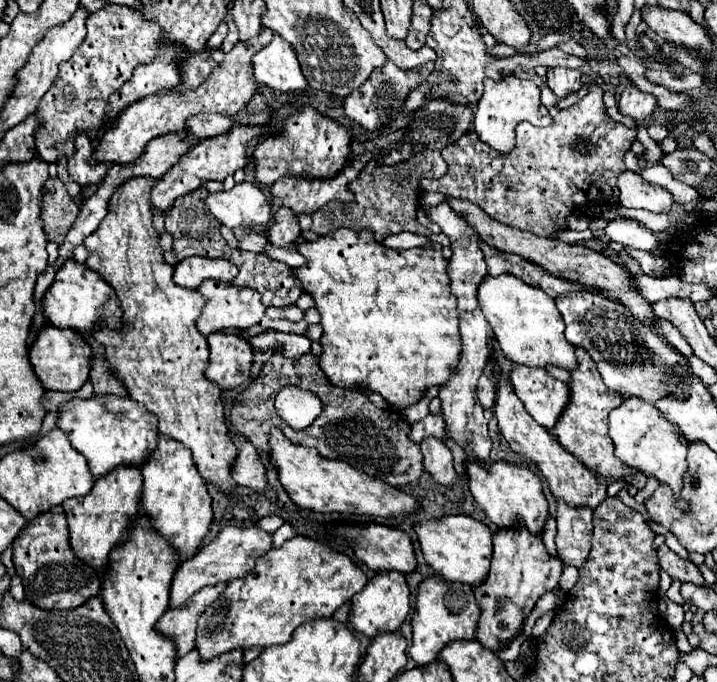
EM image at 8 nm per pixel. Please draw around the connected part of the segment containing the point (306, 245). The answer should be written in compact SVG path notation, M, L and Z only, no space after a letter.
M340 227L340 229L332 231L330 235L318 237L316 241L294 243L294 249L306 259L306 265L292 269L292 275L304 287L304 291L314 299L316 309L322 315L320 325L324 329L324 335L320 339L320 345L322 345L320 369L326 373L326 377L330 379L332 385L336 385L336 387L364 385L370 391L378 391L388 403L394 403L394 405L400 405L400 407L408 407L408 405L418 401L420 391L424 391L424 389L428 389L432 385L444 385L446 383L452 367L460 359L460 333L458 333L456 299L450 295L450 289L448 289L448 275L446 275L448 261L442 257L440 251L436 251L432 247L426 247L426 249L424 247L414 247L414 249L396 251L396 249L390 249L390 247L382 245L380 241L376 241L372 231L352 231L348 227Z

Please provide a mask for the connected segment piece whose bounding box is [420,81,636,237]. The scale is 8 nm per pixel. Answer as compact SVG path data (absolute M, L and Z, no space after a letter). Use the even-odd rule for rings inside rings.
M590 81L588 93L578 103L562 109L549 126L534 127L530 123L520 123L516 127L516 145L508 155L492 151L492 147L480 141L474 131L464 133L456 143L444 147L444 151L441 151L442 157L448 163L448 173L440 179L420 179L422 191L438 191L442 195L468 199L474 205L482 207L492 219L522 231L530 231L540 237L552 237L554 233L564 229L566 217L574 211L588 213L604 205L616 205L618 203L616 177L626 169L622 157L634 143L636 129L626 129L622 123L608 121L608 117L604 115L602 95L604 95L602 87ZM578 139L588 139L594 145L594 149L586 157L572 149L572 143Z

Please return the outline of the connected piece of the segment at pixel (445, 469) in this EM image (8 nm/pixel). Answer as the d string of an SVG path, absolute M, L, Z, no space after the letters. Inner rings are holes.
M426 437L420 443L420 449L424 455L424 469L430 471L440 485L452 485L456 481L456 471L446 443L436 437Z

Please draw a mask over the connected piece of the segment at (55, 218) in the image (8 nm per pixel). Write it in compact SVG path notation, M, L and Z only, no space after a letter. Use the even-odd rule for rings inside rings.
M48 179L44 185L42 197L42 221L44 231L48 233L48 241L62 245L64 233L72 227L80 207L78 203L66 193L66 187L60 179Z

